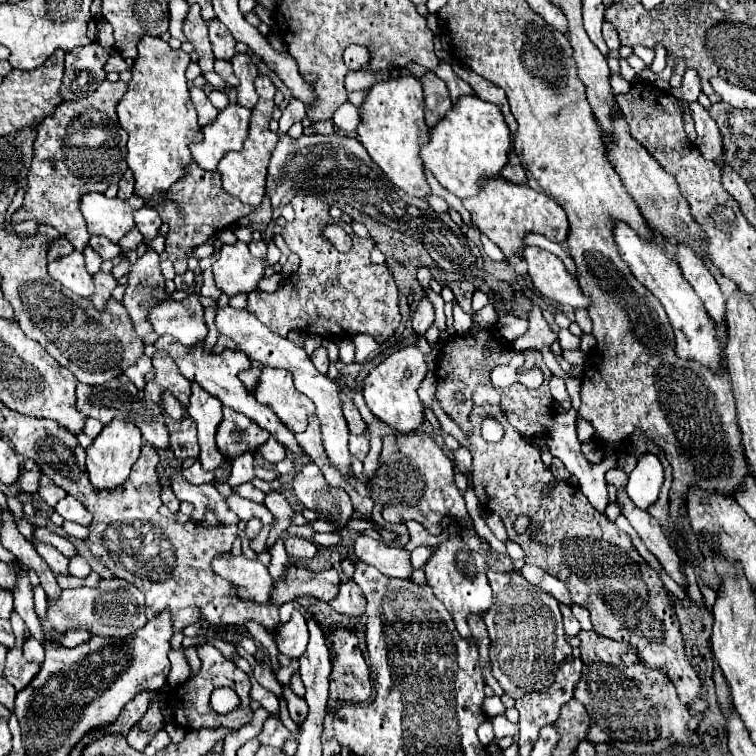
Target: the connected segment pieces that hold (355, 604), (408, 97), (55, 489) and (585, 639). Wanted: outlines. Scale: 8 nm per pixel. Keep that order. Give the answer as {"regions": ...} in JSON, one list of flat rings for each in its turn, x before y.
{"regions":[[[353,580,341,582,337,598,333,598,329,606,345,616,361,616,365,612,365,596,361,594,361,588]],[[399,76,373,84,367,100,361,104,361,116,363,122,357,126,357,134,373,162,387,174,387,178,395,186,405,190,409,196,431,196,423,160,419,156,419,150,429,142,421,82,413,76]],[[41,476,41,488,39,488,39,498,43,500,43,502,47,502,51,508,61,500,61,498,65,498,67,496,67,492,63,490,63,488,59,488,49,476]],[[579,632,581,640,581,660,583,660,583,676,581,682,575,688,575,700,579,700,589,716,591,716,591,742,607,742,613,748,625,752,625,754,639,754,643,746,643,754,661,752,667,746,683,744,683,746,701,746,701,738,697,732,691,732,689,722,689,710,681,704,677,698,677,692,673,690,673,682,669,682,667,674,663,670,647,668,637,654,637,648,627,642,615,642,605,636,597,636,595,632]]]}

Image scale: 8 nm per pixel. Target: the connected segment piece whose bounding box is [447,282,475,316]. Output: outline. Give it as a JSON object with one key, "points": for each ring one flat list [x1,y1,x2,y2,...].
{"points":[[451,282,451,284,447,284,447,286,453,290,455,302,457,302,467,314,475,316,473,308,471,308,471,296,473,296,473,292,475,292,475,286,473,286,471,282]]}

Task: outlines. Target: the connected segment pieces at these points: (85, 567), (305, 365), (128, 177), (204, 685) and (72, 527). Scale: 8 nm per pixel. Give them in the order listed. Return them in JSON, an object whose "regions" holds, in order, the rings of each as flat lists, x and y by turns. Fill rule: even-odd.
{"regions":[[[73,556,71,562,69,562,69,572,71,576,79,576,79,578,87,578,89,572,91,572,91,566,87,564,87,560,83,556]],[[225,306,225,308,219,308,217,310,217,330,221,334,227,334,231,336,237,346,255,362,263,364,263,366,271,366,271,368,285,368,285,370,291,370,293,372,293,378,295,378,295,384,297,384,297,390,307,394,315,408,317,408,317,416,321,420,321,432,323,432,323,446,325,446,325,452,329,454,329,460,343,472,349,472,351,470,351,454,349,454,349,448,347,448,347,436,349,436,349,428,347,428,347,422,345,422,345,416,341,412,341,392,339,392,339,386,335,380,327,378,325,374,321,374,313,362,309,360,309,356,305,354,305,350,301,346,295,346,291,340,283,338,283,336,277,336,273,334,267,326,263,326,253,314,249,314,247,310,235,310,231,306]],[[127,170,125,174,123,174,123,178,121,178,121,182,119,182,119,198,129,198,131,194,133,194,133,186,135,186,135,182,133,182,133,174,131,174,131,170]],[[203,644,203,646,197,646,197,656,201,658,201,670,191,676,185,684,181,684,181,690,173,690,169,696,167,696,167,706,171,708,173,712,173,722,177,722,179,726,183,726,185,730,193,728,241,728,243,724,247,724,253,716,253,710,251,710,251,682,249,682,249,676,245,672,241,672,235,664,231,664,227,658,223,658,223,654,213,648,211,644],[221,686,227,686,227,688,233,688,237,694,239,694,239,708,235,708,233,712,229,714,217,714,210,704,211,692,215,688,221,688]],[[65,521,63,528,69,536,73,536,78,539,85,539,89,534,87,527,71,521]]]}

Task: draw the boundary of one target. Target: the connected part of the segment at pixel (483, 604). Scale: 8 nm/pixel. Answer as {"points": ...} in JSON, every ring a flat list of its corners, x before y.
{"points":[[453,534,435,548,433,556,427,560,423,570,427,576,427,584,433,588,435,598,441,600,447,612,453,616,457,632,463,638,469,638,471,630,467,626,467,618,471,614,483,616,491,606,491,586,485,574,485,558,479,552,469,550,469,546,465,546,461,536]]}

